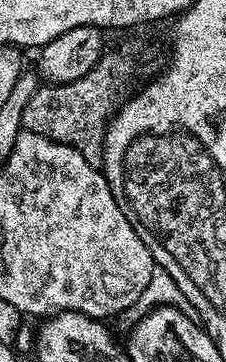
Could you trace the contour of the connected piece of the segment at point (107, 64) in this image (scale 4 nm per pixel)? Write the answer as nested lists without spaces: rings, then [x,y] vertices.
[[[126,40],[111,52],[110,49],[103,51],[96,66],[92,66],[92,70],[88,70],[84,78],[76,78],[76,82],[67,84],[43,83],[36,94],[32,94],[28,106],[24,106],[23,129],[32,134],[40,134],[52,142],[72,146],[80,154],[84,154],[84,162],[101,169],[106,127],[114,113],[135,95],[139,87],[138,76],[145,74],[149,60],[150,56],[140,41]]]

